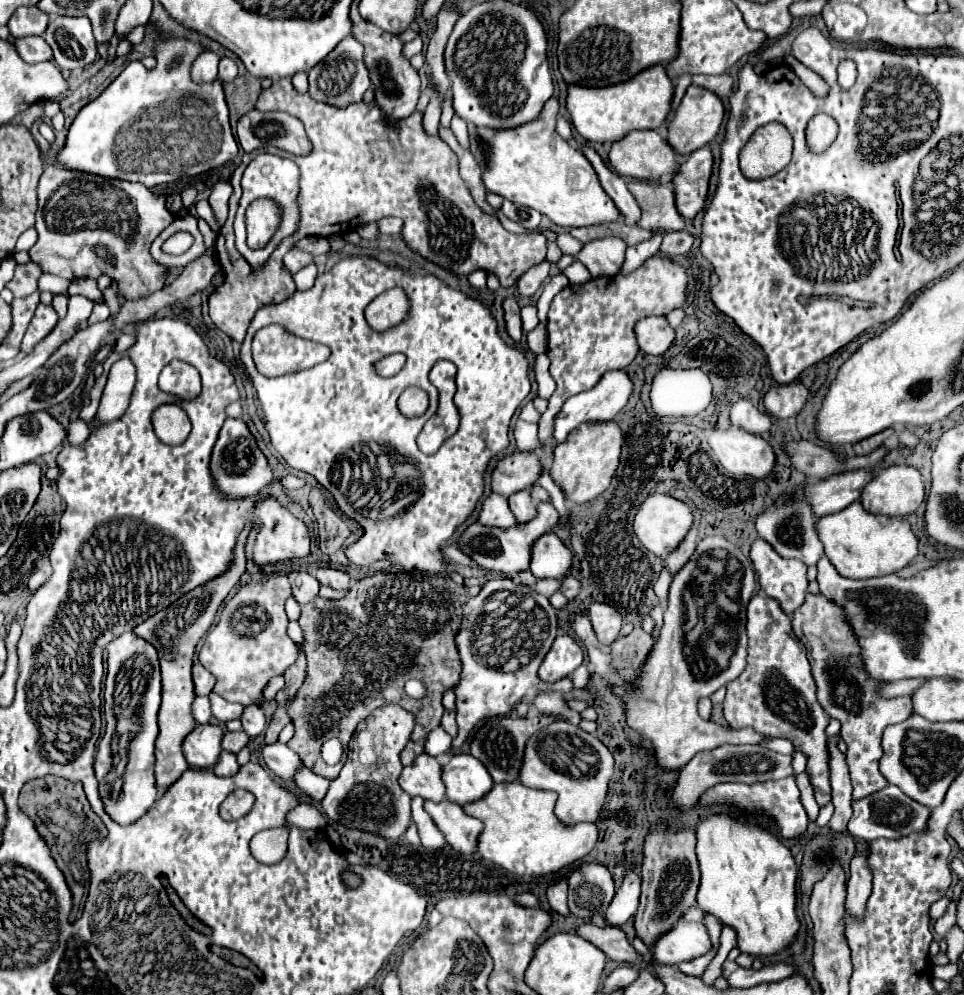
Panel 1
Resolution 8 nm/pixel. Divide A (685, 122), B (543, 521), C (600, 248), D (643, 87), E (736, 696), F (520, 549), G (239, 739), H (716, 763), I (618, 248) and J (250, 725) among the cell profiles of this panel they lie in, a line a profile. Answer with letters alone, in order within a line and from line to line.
A
B F
C I
D
E
G
H
J

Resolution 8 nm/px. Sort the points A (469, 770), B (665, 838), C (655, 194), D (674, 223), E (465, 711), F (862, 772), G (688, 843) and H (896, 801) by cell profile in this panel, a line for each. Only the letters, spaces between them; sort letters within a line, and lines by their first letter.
A
B G
C D
E
F
H

